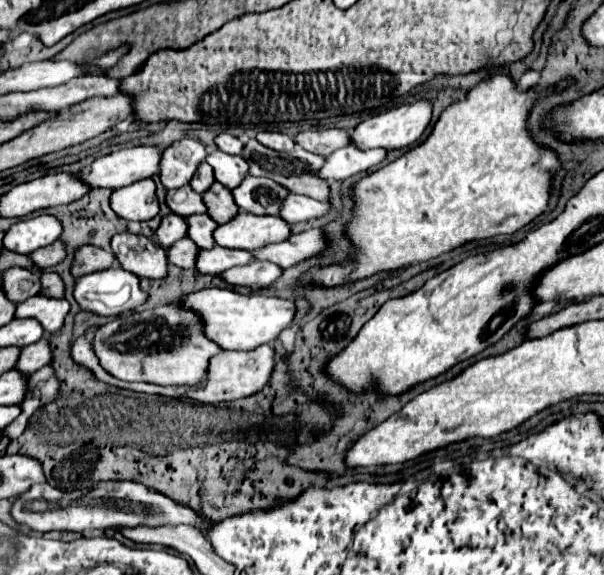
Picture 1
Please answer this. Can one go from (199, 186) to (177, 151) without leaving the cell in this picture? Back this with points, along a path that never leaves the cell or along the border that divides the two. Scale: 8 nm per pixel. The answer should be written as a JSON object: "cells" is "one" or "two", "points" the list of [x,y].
{"cells":"two","points":[[189,185],[192,176],[196,173],[196,170],[198,169],[198,166],[203,161],[205,161]]}

